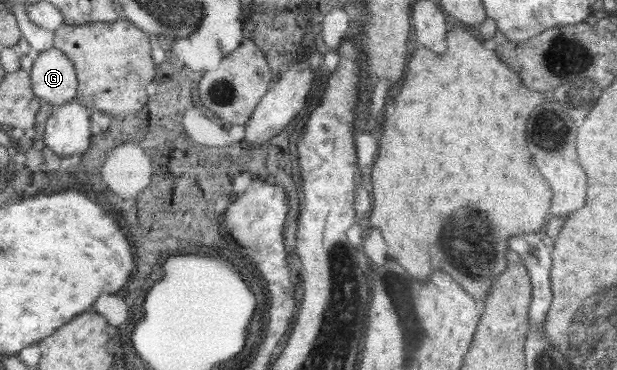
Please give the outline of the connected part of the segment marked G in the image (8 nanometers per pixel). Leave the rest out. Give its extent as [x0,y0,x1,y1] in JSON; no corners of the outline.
[30,47,77,107]

